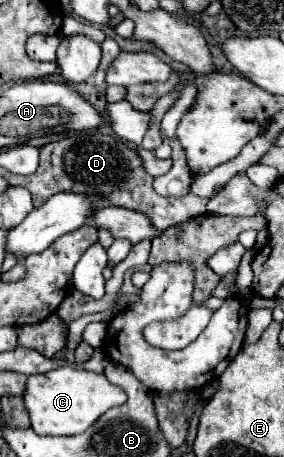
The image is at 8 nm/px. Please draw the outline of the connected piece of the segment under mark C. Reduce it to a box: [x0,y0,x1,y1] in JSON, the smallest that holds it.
[22,367,126,435]

